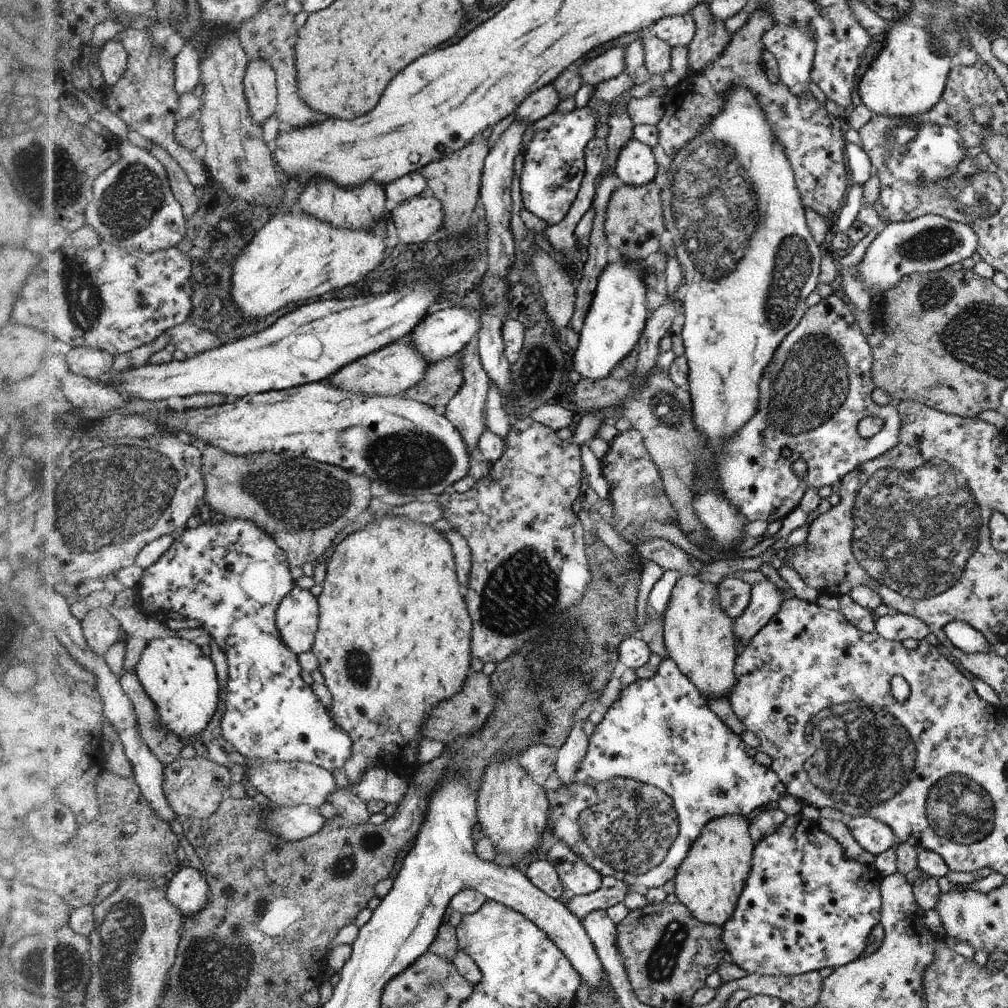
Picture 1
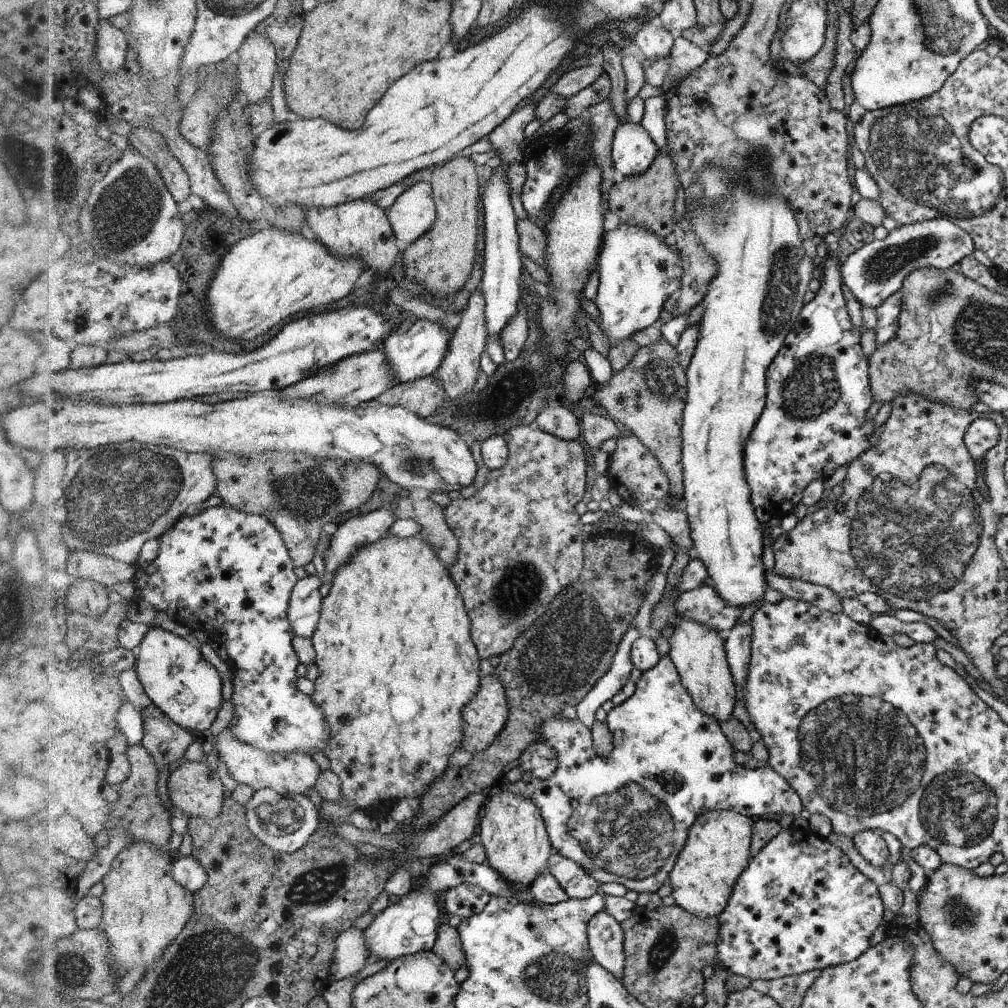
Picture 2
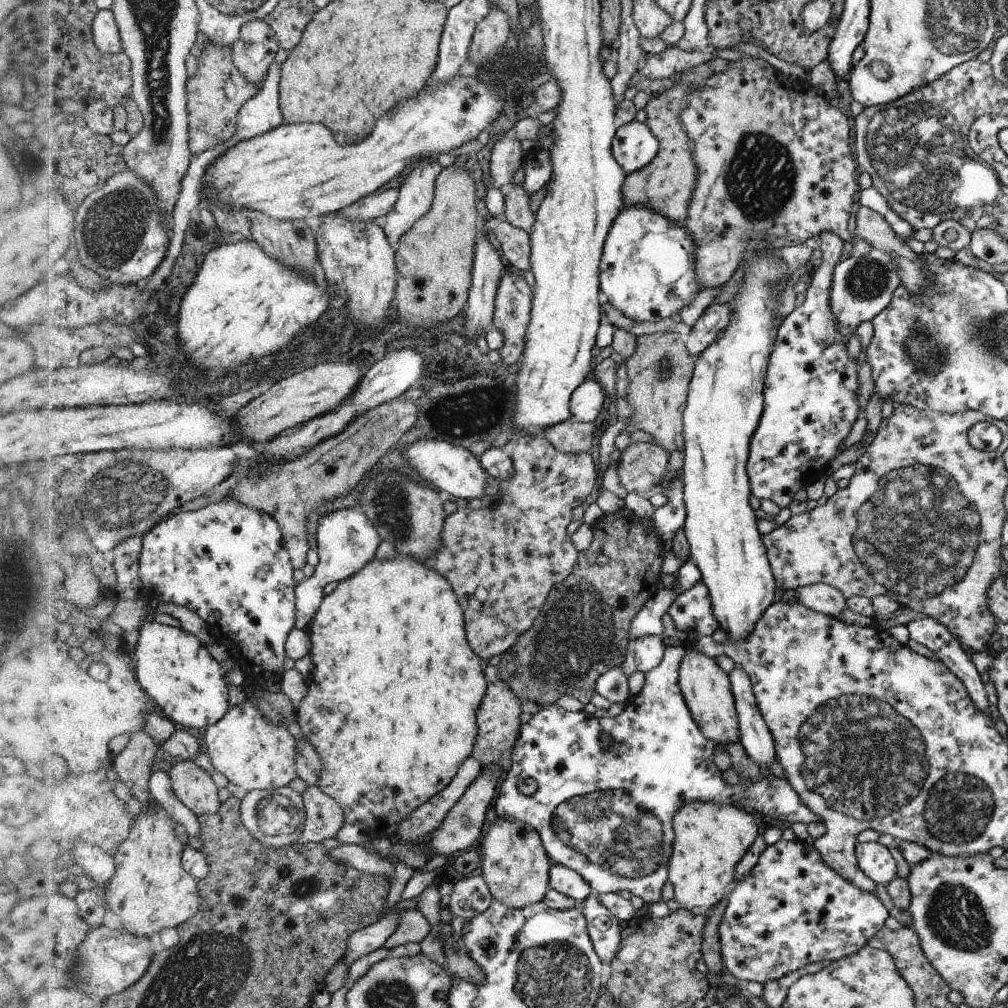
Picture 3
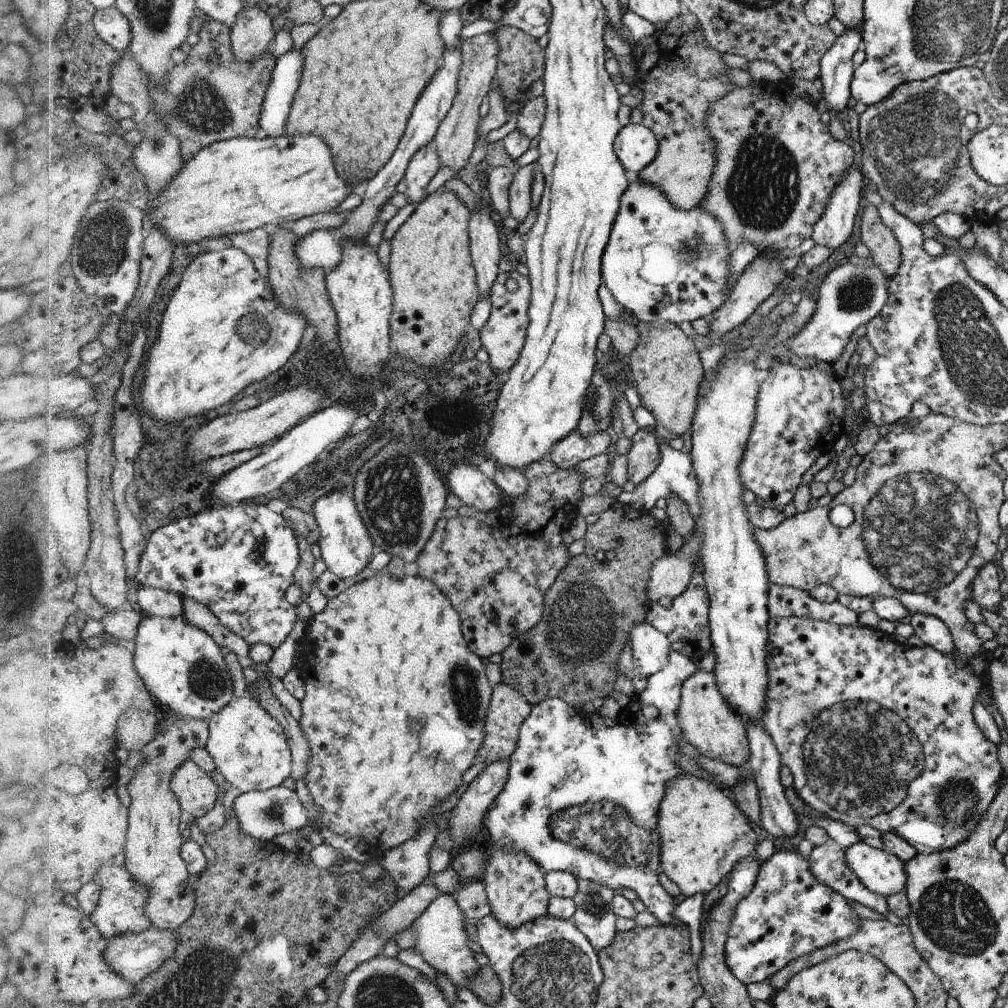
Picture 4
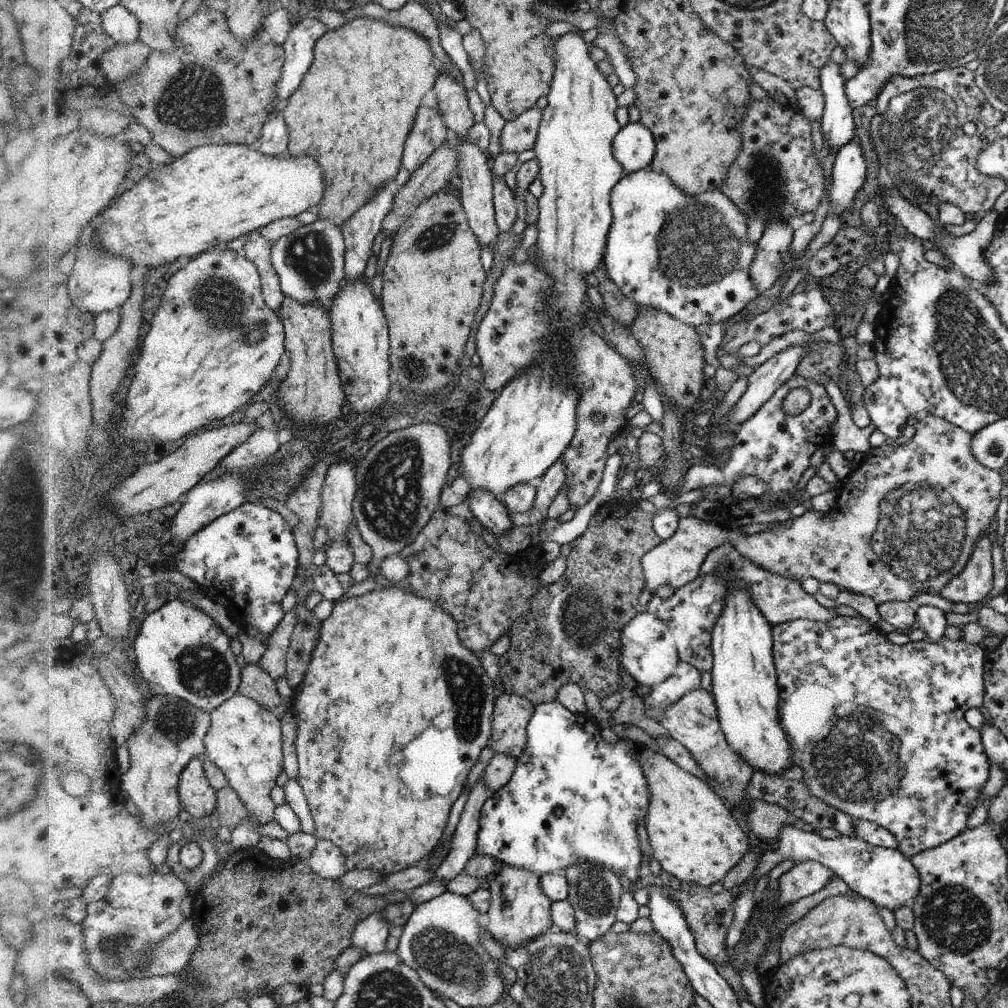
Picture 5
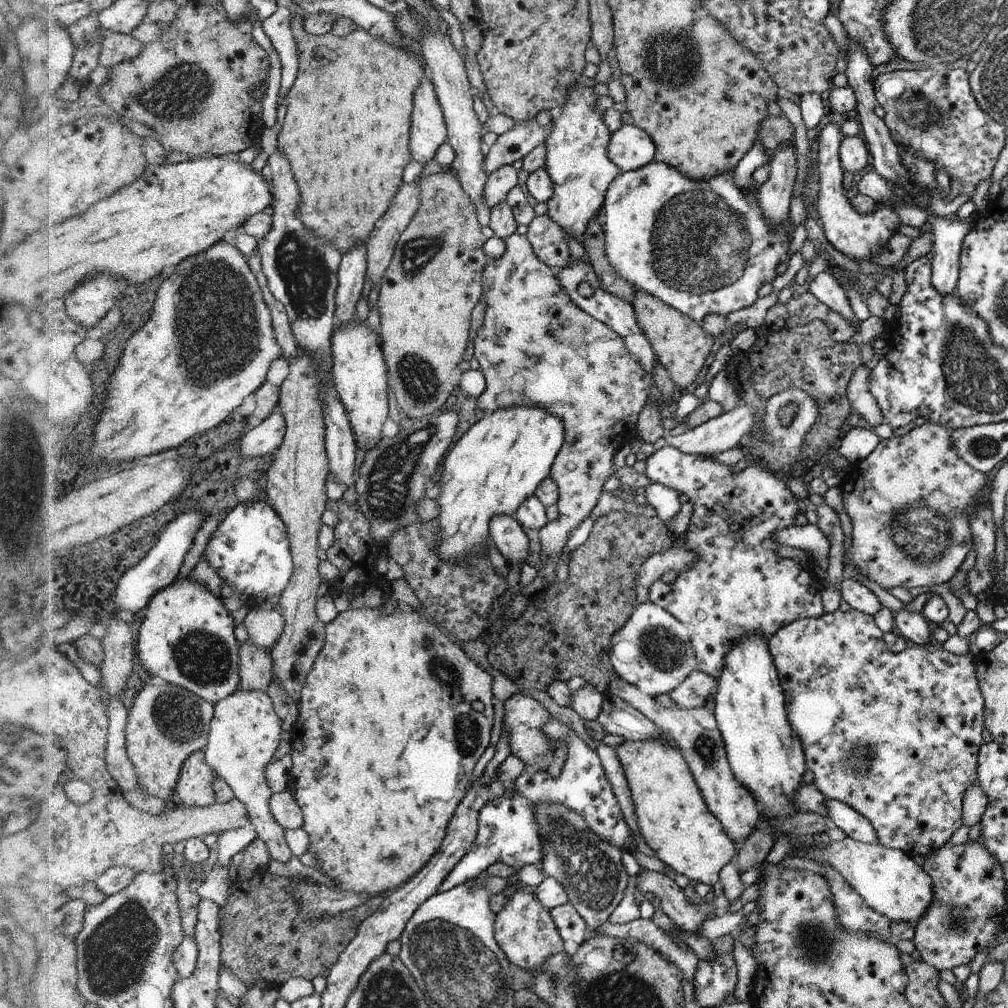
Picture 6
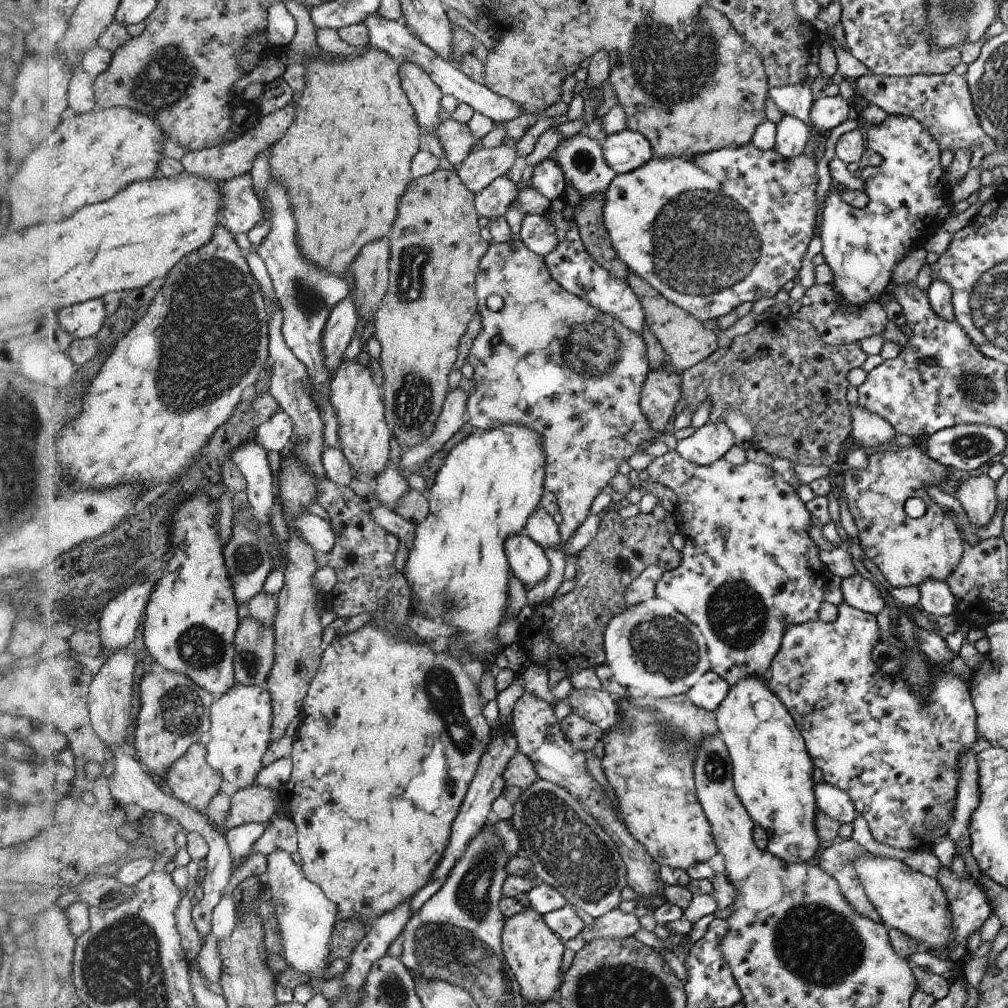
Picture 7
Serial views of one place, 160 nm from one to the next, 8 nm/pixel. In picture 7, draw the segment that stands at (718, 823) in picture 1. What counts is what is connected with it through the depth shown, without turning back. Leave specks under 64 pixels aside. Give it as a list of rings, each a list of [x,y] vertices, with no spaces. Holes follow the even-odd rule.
[[[687,693],[681,695],[674,695],[666,698],[655,699],[652,697],[638,697],[638,698],[624,698],[618,700],[617,711],[622,716],[621,721],[613,726],[608,732],[604,732],[604,738],[602,738],[603,756],[601,759],[601,767],[606,775],[608,784],[614,789],[616,798],[618,798],[618,812],[621,812],[623,823],[627,826],[631,835],[639,840],[647,849],[648,854],[652,857],[653,861],[656,861],[660,866],[670,866],[670,868],[681,868],[686,870],[698,862],[710,862],[718,854],[718,849],[715,845],[715,839],[711,833],[711,823],[706,817],[706,813],[703,811],[703,805],[698,800],[698,790],[695,788],[695,760],[697,752],[699,751],[699,745],[701,745],[707,737],[719,735],[719,728],[717,727],[717,716],[714,711],[709,711],[700,708],[694,704],[687,696]]]

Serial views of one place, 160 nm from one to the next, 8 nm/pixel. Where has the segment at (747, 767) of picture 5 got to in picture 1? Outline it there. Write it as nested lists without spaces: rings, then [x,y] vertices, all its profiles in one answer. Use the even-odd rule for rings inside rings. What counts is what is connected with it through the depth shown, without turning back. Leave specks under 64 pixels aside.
[[[698,575],[681,576],[672,590],[664,616],[667,656],[708,700],[728,698],[736,684],[735,664],[740,649],[734,632],[735,620],[720,607],[717,586],[704,583]]]

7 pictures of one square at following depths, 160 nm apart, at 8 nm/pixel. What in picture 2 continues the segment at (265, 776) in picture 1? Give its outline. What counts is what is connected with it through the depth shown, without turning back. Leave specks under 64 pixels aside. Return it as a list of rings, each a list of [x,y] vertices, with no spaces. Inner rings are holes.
[[[230,727],[215,735],[217,737],[215,748],[218,749],[219,758],[227,766],[231,777],[239,784],[250,786],[254,791],[272,788],[280,792],[285,798],[292,794],[308,796],[309,790],[316,788],[316,780],[323,775],[320,766],[308,754],[302,754],[302,752],[292,752],[292,754],[266,752],[248,744],[248,742],[242,742]]]

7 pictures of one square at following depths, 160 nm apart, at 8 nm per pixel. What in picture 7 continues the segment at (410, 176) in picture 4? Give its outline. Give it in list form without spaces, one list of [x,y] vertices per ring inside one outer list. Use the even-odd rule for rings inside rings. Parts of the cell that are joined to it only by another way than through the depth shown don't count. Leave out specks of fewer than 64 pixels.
[[[412,61],[401,63],[399,76],[402,77],[403,91],[415,107],[422,135],[436,135],[434,130],[440,124],[440,100],[444,95],[442,89],[420,65]]]

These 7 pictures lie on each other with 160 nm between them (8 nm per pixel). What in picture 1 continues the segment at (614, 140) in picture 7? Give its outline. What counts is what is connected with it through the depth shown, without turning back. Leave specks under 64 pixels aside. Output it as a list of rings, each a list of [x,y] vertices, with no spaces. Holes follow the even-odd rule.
[[[631,139],[620,152],[614,170],[623,185],[644,186],[656,179],[656,160],[650,146]]]

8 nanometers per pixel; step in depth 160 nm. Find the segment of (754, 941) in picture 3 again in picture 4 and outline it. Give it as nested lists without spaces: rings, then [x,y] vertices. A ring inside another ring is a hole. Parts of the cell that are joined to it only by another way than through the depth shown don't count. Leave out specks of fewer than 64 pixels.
[[[776,850],[766,862],[760,864],[759,873],[750,894],[739,902],[726,942],[727,964],[745,985],[770,979],[790,960],[853,935],[858,928],[859,918],[852,912],[844,895],[817,881],[810,868],[808,859],[797,850]]]

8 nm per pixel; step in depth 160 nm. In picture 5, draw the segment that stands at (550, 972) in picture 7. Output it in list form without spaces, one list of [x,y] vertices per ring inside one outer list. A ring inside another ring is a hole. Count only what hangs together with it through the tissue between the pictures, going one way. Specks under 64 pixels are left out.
[[[500,865],[498,872],[485,886],[490,892],[490,909],[486,915],[488,931],[492,939],[506,946],[522,946],[536,940],[554,927],[550,920],[550,898],[540,890],[540,878],[526,868]]]

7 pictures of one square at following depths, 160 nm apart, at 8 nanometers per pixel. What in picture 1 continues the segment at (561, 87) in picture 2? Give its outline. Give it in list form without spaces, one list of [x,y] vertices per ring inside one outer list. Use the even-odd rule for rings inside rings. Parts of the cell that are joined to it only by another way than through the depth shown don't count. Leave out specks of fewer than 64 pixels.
[[[616,47],[581,64],[580,74],[583,85],[590,85],[595,88],[598,84],[608,82],[623,74],[625,70],[624,56],[624,49]]]

